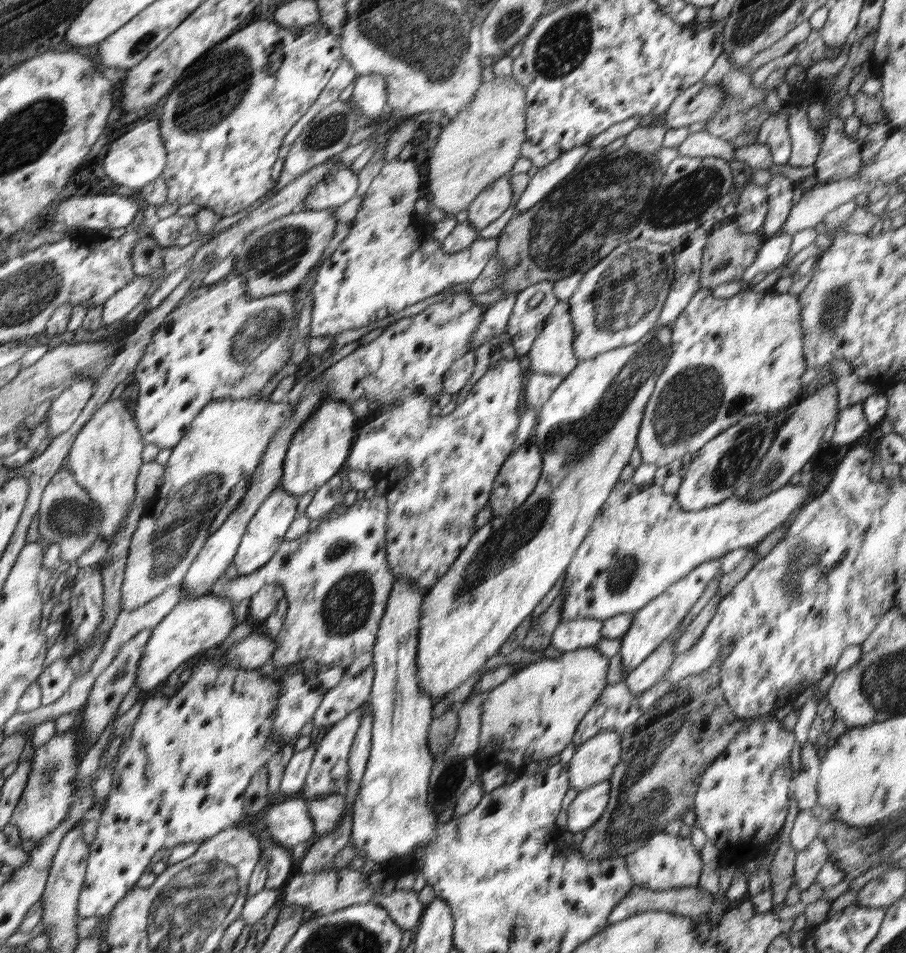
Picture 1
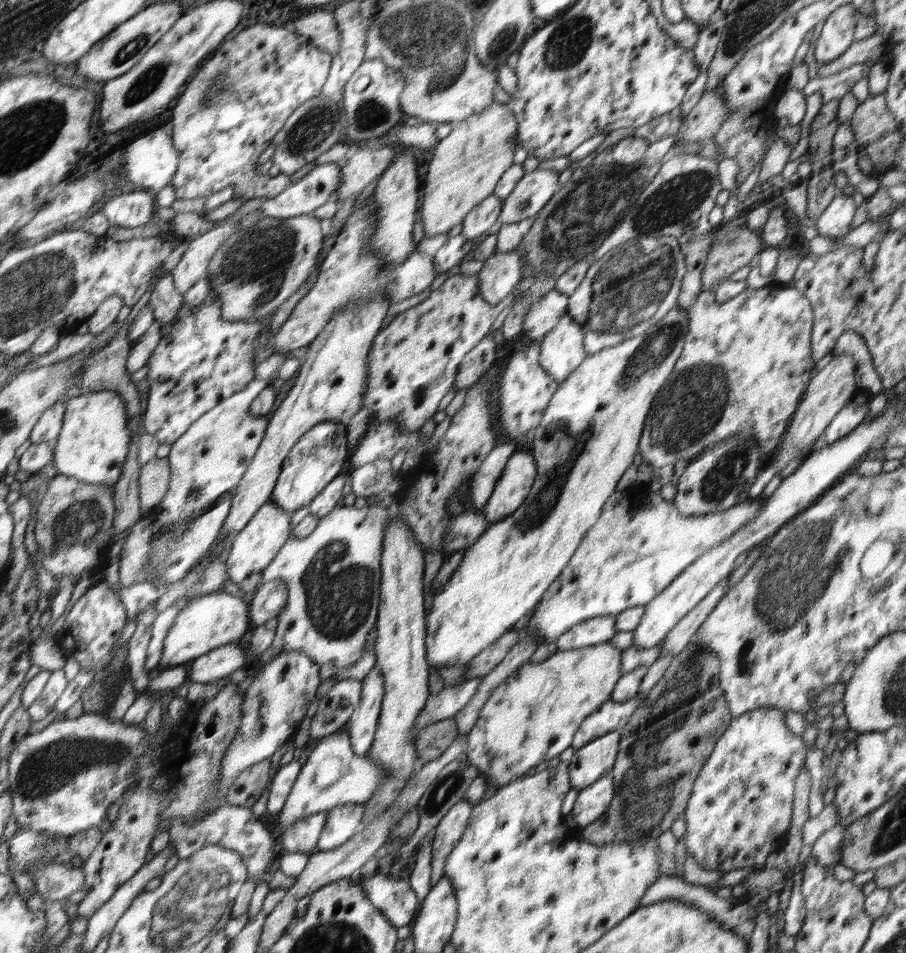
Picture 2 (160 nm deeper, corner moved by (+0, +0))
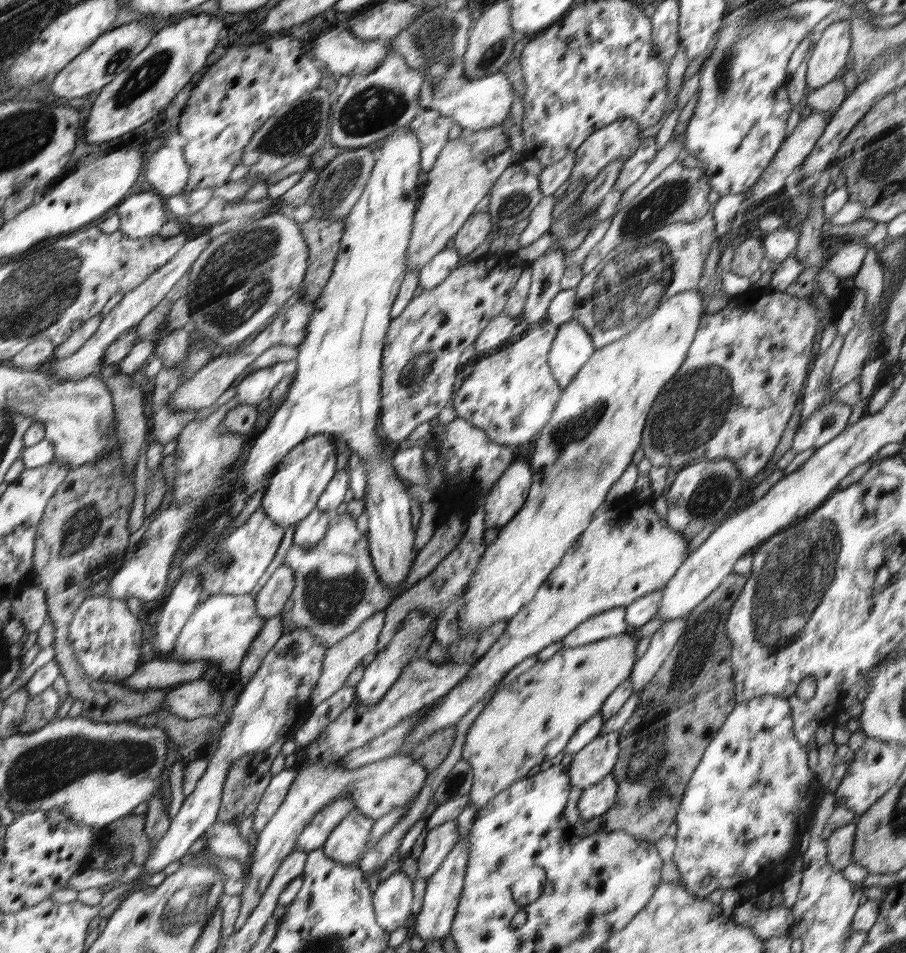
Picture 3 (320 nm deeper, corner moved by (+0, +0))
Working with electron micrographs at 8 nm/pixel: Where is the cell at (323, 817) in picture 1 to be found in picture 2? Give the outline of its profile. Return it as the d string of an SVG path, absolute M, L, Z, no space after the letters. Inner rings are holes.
M355 802L340 804L327 811L327 824L321 832L320 842L308 854L336 849L346 843L361 829L364 812L364 806Z

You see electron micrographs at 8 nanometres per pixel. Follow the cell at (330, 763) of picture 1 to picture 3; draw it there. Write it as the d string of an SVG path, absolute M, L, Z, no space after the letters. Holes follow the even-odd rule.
M392 755L381 762L360 766L352 771L350 769L346 771L339 760L331 760L330 763L319 760L318 763L302 765L293 787L289 789L289 794L285 796L276 814L254 842L254 852L249 860L249 866L246 867L247 881L239 892L241 907L233 930L240 930L248 922L249 916L261 902L262 895L265 894L275 873L290 853L296 850L298 837L312 822L314 815L319 814L338 797L348 797L355 802L356 808L362 814L373 819L381 818L390 811L405 806L422 791L426 777L429 776L429 771L416 761L410 756Z

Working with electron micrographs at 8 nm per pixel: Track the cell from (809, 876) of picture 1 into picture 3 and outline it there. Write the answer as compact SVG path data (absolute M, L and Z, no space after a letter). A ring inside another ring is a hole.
M856 821L849 822L831 832L830 837L826 839L827 861L838 871L851 863L856 827Z

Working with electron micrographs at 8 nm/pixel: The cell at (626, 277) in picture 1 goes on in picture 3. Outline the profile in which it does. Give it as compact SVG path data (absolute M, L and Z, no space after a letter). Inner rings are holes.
M710 214L698 222L666 225L637 242L619 245L575 288L572 320L588 329L596 349L620 340L672 296L698 289L706 258L717 239L715 222Z

